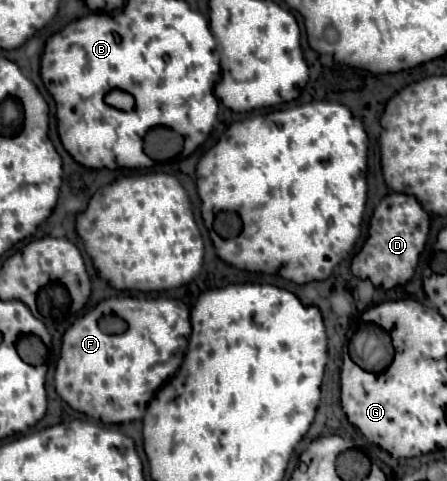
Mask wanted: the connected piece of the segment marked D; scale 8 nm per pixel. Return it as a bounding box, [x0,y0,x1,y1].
[352,193,430,289]

